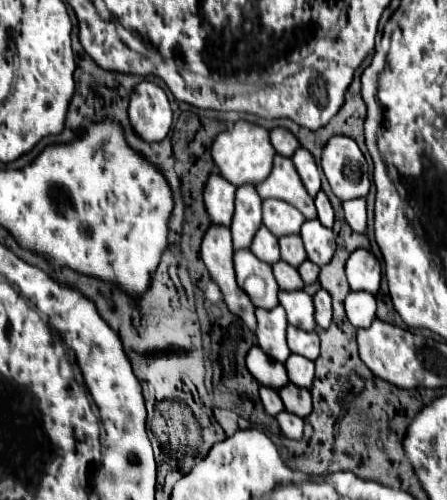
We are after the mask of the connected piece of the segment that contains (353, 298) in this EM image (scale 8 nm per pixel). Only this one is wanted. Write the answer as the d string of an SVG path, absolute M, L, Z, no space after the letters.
M351 292L345 298L345 312L347 312L347 320L355 326L355 328L369 328L371 322L375 320L375 296L367 294L367 292Z

